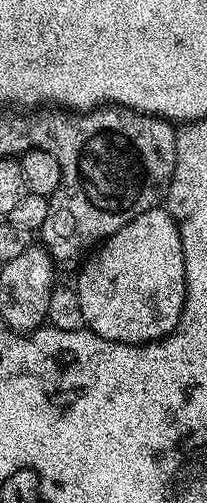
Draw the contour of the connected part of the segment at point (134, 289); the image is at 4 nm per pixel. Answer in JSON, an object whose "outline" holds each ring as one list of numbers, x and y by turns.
{"outline":[[163,206,152,207,134,217,134,221,122,225,118,233,95,248,94,254,79,268,78,274,80,276,74,282,74,289,82,301,82,315,87,330,96,335,119,343,154,343,172,334,180,323,184,298,188,292,182,237,180,226]]}

